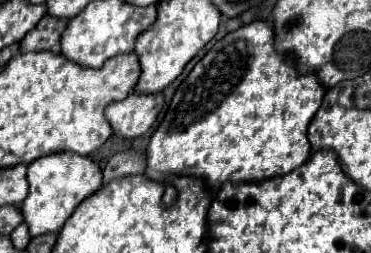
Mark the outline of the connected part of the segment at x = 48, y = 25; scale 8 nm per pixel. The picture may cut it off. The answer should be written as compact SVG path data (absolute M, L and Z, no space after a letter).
M44 16L34 30L30 30L20 40L20 52L42 52L42 50L56 50L60 42L60 32L64 32L66 20L52 20Z

